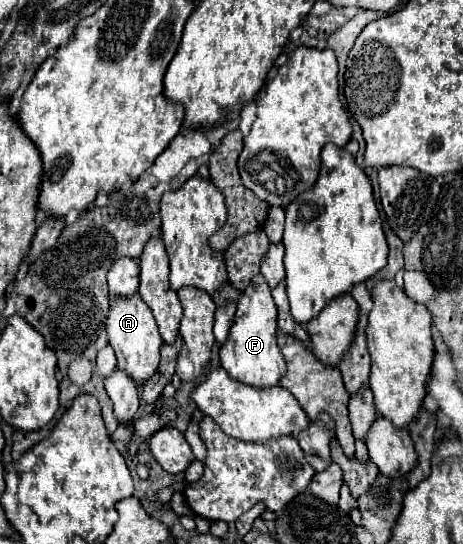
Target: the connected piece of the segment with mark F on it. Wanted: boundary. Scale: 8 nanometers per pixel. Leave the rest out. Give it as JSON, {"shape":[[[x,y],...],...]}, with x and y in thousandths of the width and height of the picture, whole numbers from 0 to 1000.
{"shape":[[[562,502],[540,517],[540,528],[531,528],[514,550],[505,594],[492,623],[475,638],[475,667],[501,697],[544,711],[592,711],[618,686],[613,656],[596,634],[596,561],[583,542],[583,528]]]}

